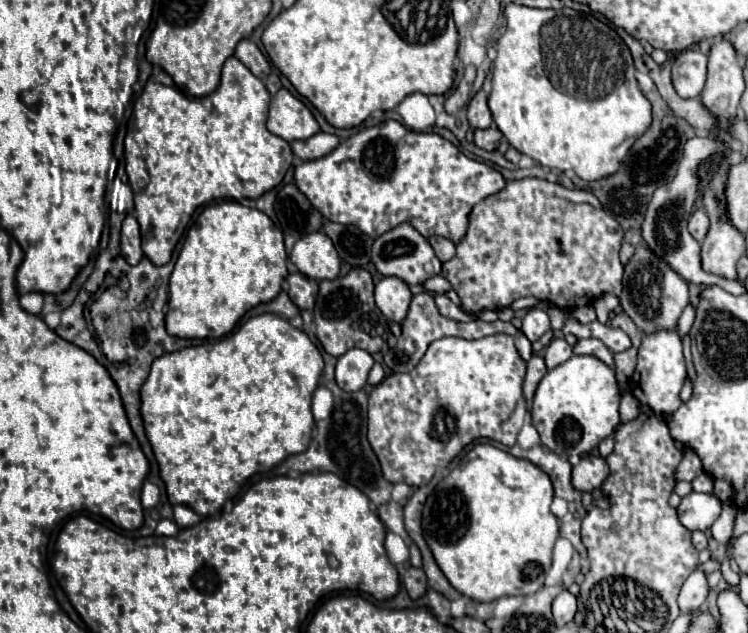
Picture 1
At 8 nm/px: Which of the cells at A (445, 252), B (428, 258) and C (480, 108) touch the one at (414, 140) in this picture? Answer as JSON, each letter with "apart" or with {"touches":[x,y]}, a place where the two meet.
{"A":{"touches":[443,236]},"B":{"touches":[401,224]},"C":"apart"}

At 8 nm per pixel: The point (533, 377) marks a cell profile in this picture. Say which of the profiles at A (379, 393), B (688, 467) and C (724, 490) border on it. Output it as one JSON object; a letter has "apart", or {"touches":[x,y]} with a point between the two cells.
{"A":{"touches":[521,387]},"B":"apart","C":"apart"}

